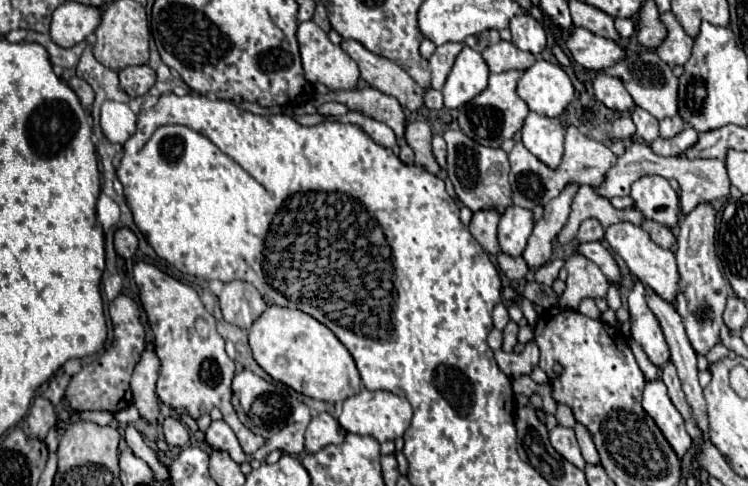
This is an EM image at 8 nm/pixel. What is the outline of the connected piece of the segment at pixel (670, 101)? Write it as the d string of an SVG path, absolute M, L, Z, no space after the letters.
M643 50L643 52L629 52L625 62L617 62L617 66L611 66L605 70L607 74L613 74L623 80L625 88L629 90L635 106L647 110L657 120L677 116L677 76L661 62L655 50Z

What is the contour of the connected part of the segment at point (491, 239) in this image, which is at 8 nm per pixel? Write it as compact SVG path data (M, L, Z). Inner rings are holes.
M479 210L471 218L471 234L475 240L483 246L483 250L491 256L499 252L499 242L497 242L497 224L499 224L499 212L497 210Z

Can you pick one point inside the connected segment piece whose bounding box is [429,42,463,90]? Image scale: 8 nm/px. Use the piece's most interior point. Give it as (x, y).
(441, 62)

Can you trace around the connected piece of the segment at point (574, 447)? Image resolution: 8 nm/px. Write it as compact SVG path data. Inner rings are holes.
M555 426L553 430L549 430L549 440L551 440L551 446L565 458L569 460L573 466L577 468L585 468L585 460L581 456L581 450L579 450L579 444L575 440L575 432L573 428L565 428L565 426Z

